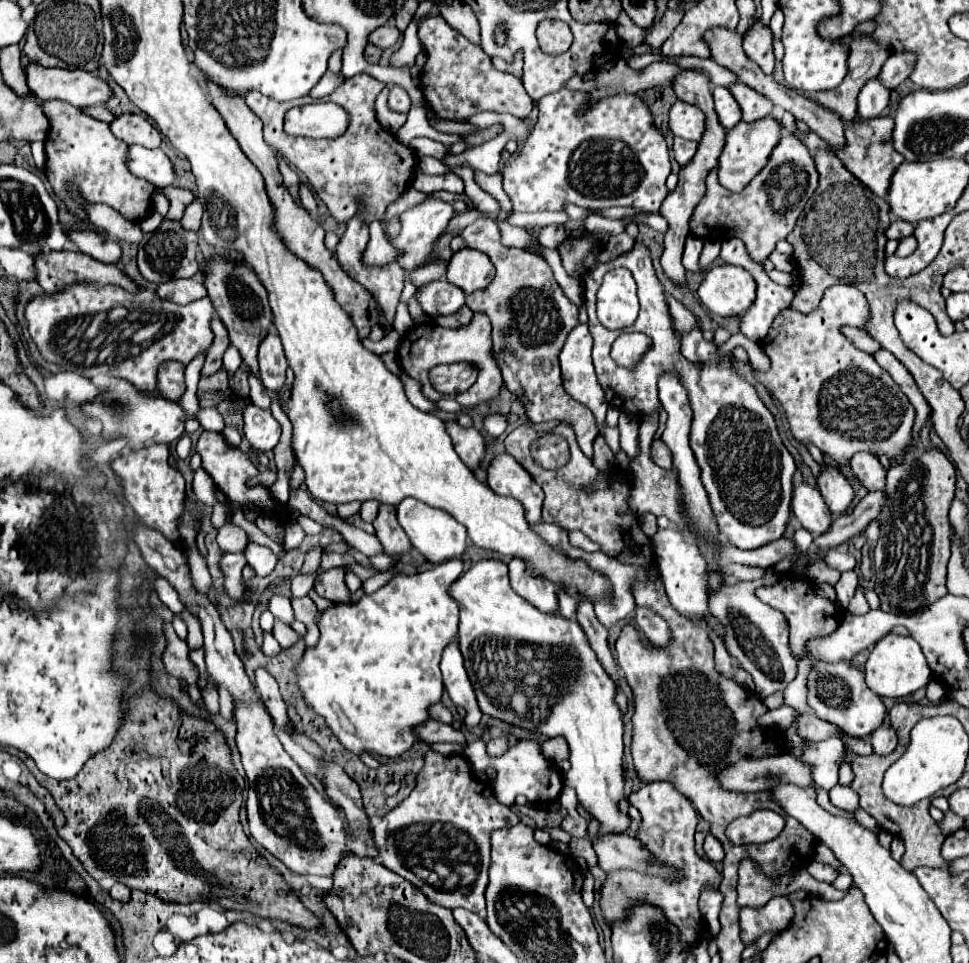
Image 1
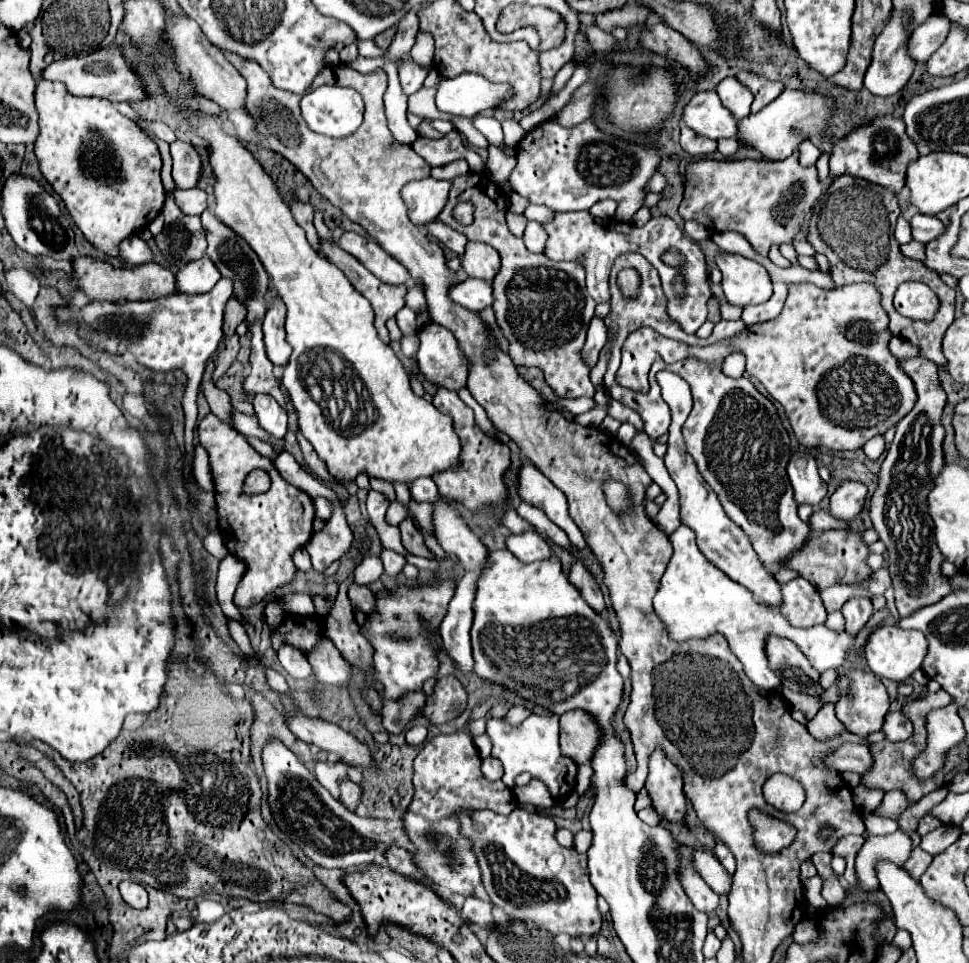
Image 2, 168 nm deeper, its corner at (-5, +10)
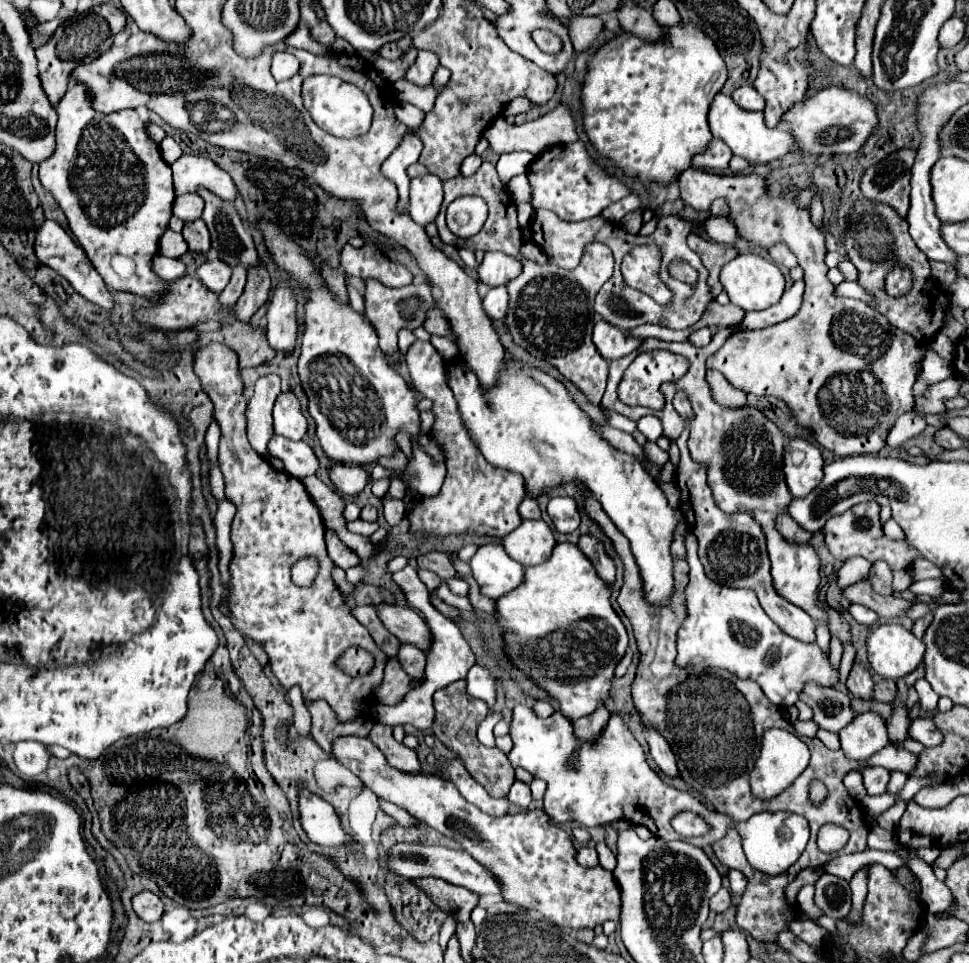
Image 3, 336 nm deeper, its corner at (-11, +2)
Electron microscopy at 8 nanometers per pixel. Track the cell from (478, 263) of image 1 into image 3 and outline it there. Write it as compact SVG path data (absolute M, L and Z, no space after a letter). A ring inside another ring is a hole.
M486 252L482 264L478 266L480 282L488 286L502 286L520 276L522 262L514 256L508 256L504 252Z

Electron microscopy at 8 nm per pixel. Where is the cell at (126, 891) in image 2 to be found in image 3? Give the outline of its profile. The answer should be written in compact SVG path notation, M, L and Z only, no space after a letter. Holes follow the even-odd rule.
M140 892L140 894L136 894L132 898L132 904L134 904L134 912L144 922L156 922L164 914L164 902L154 892Z

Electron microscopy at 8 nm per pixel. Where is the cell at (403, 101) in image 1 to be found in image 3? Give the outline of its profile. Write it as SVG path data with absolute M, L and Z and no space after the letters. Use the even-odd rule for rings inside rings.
M418 50L418 58L412 64L412 68L406 74L406 80L418 84L418 86L428 86L432 82L432 76L436 68L440 66L440 60L434 52L430 50Z

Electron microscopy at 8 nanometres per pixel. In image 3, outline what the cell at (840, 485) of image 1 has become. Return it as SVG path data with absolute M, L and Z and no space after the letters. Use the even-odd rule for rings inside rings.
M864 502L864 504L856 504L850 510L846 510L840 516L834 516L832 520L828 520L828 524L822 528L824 534L824 542L830 550L830 554L838 560L838 562L846 562L854 556L862 556L868 562L886 562L890 566L892 572L896 570L906 570L912 562L916 562L918 558L922 558L918 554L916 548L910 548L906 540L890 540L884 534L882 522L880 522L880 504L878 502Z

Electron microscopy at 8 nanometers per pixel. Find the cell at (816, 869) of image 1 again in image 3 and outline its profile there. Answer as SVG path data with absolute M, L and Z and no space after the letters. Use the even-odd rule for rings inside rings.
M824 872L816 880L814 890L816 890L814 902L826 916L830 916L834 920L842 920L848 916L848 912L852 908L852 900L850 900L852 892L844 878Z

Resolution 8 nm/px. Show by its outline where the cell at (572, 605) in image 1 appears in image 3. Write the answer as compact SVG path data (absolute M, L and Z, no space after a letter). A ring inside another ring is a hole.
M416 340L406 354L406 364L412 378L412 388L420 396L432 400L432 434L436 436L448 466L448 474L440 492L436 496L422 496L412 506L408 514L410 532L424 538L430 534L438 538L450 534L504 538L516 526L520 526L522 518L518 514L518 504L526 496L524 480L516 472L488 464L472 440L468 440L468 432L464 432L464 424L460 424L460 412L456 412L452 392L448 392L448 384L444 384L444 360L430 342Z

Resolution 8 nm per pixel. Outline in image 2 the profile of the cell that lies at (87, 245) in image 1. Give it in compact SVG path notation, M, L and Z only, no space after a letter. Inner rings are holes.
M138 234L128 236L120 242L120 262L122 264L142 264L150 260L152 260L152 252Z

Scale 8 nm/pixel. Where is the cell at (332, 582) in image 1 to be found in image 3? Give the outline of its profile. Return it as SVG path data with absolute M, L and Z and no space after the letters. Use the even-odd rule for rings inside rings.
M380 604L378 606L380 620L384 626L404 644L414 644L422 652L430 650L432 634L426 624L426 620L412 608L392 606L392 604Z

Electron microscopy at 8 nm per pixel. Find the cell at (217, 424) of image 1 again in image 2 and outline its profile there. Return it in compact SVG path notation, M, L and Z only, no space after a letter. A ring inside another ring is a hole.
M232 410L230 418L232 418L232 426L234 426L240 434L244 434L244 436L256 436L256 438L260 438L260 440L264 440L264 442L270 442L270 444L276 444L276 446L284 446L284 440L276 440L276 438L272 438L270 434L266 434L266 432L258 426L258 420L256 420L254 416L248 416L248 414L242 414L242 412L238 412L238 410Z

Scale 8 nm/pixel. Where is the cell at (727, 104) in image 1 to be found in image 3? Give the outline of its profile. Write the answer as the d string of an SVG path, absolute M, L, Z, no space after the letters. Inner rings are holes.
M740 86L738 90L734 90L732 98L744 110L762 110L764 108L764 98L756 92L754 86Z

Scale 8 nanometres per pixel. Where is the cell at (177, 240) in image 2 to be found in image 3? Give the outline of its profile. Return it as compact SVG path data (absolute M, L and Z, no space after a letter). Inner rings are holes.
M196 218L194 222L184 224L184 240L188 242L188 248L194 252L208 252L210 250L210 234L202 218Z

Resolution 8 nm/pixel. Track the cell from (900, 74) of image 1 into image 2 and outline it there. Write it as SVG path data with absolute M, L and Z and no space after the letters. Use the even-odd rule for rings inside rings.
M930 16L924 24L920 24L908 38L908 54L914 62L926 62L946 40L946 32L950 30L950 20L942 16Z

